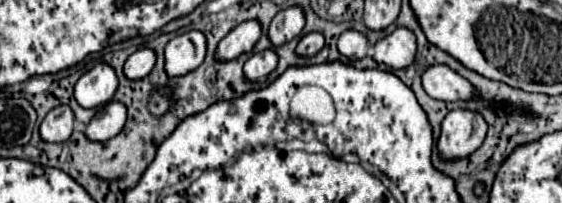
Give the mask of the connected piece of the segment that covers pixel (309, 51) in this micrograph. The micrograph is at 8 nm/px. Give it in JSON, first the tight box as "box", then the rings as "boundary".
{"box":[297,32,325,56],"boundary":[[[309,32],[309,34],[305,34],[305,36],[299,40],[297,52],[299,52],[301,56],[313,56],[313,54],[317,54],[317,52],[323,48],[323,44],[325,44],[323,34],[319,34],[319,32]]]}

